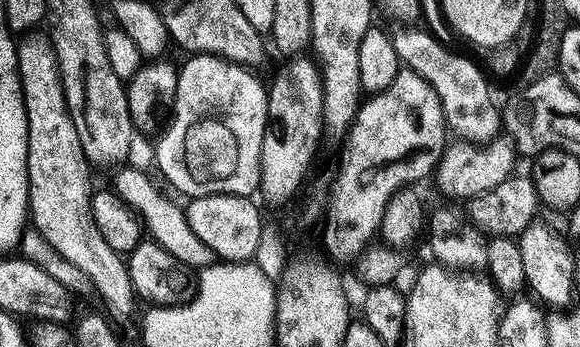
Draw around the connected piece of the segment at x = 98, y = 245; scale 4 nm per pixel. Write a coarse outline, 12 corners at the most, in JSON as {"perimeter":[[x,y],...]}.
{"perimeter":[[46,36],[17,47],[34,228],[116,326],[127,262],[97,231],[91,170]]}

